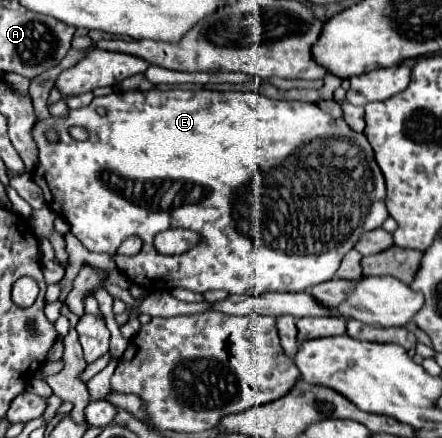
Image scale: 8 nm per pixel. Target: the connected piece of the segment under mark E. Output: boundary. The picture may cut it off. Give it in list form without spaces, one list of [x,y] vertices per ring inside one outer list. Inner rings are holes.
[[[129,90],[129,92],[113,92],[109,96],[101,96],[101,98],[93,98],[93,102],[85,108],[79,108],[79,110],[69,110],[69,116],[63,120],[63,118],[47,118],[39,124],[35,124],[33,128],[33,136],[35,136],[35,142],[37,142],[37,148],[39,148],[39,166],[37,170],[33,172],[33,180],[41,186],[43,190],[43,196],[49,204],[49,208],[53,208],[59,216],[65,216],[65,220],[69,222],[71,226],[71,232],[81,240],[81,244],[89,250],[89,252],[109,252],[109,254],[115,254],[115,248],[121,246],[121,242],[127,240],[127,236],[139,236],[143,240],[143,248],[139,254],[135,256],[125,256],[125,254],[119,254],[115,256],[115,262],[117,262],[117,268],[137,286],[141,288],[149,288],[149,286],[155,286],[155,288],[167,288],[167,290],[173,290],[173,288],[187,288],[191,292],[209,292],[209,290],[225,290],[229,294],[247,294],[247,296],[257,296],[257,294],[263,294],[263,292],[307,292],[311,290],[311,286],[317,286],[321,282],[327,282],[331,278],[335,278],[335,272],[343,260],[343,256],[355,246],[355,240],[359,240],[365,232],[369,230],[375,230],[379,228],[387,218],[389,218],[389,212],[387,212],[387,206],[385,206],[385,180],[383,180],[383,174],[375,162],[375,154],[371,150],[371,144],[367,142],[367,136],[363,132],[353,132],[347,122],[343,118],[331,118],[329,114],[325,114],[323,110],[319,110],[315,104],[309,104],[309,102],[287,102],[287,100],[271,100],[263,94],[257,94],[257,92],[213,92],[213,90]],[[97,108],[105,108],[107,114],[105,116],[99,116],[97,114]],[[69,126],[85,126],[89,130],[89,138],[85,142],[77,142],[69,136],[67,128]],[[47,130],[55,130],[59,134],[59,142],[51,142],[47,138]],[[167,228],[189,228],[189,230],[197,230],[201,236],[203,236],[203,242],[197,246],[197,250],[189,250],[189,252],[183,252],[183,254],[175,254],[175,256],[165,256],[161,252],[157,252],[157,248],[153,246],[153,238],[157,232],[163,232]]]

